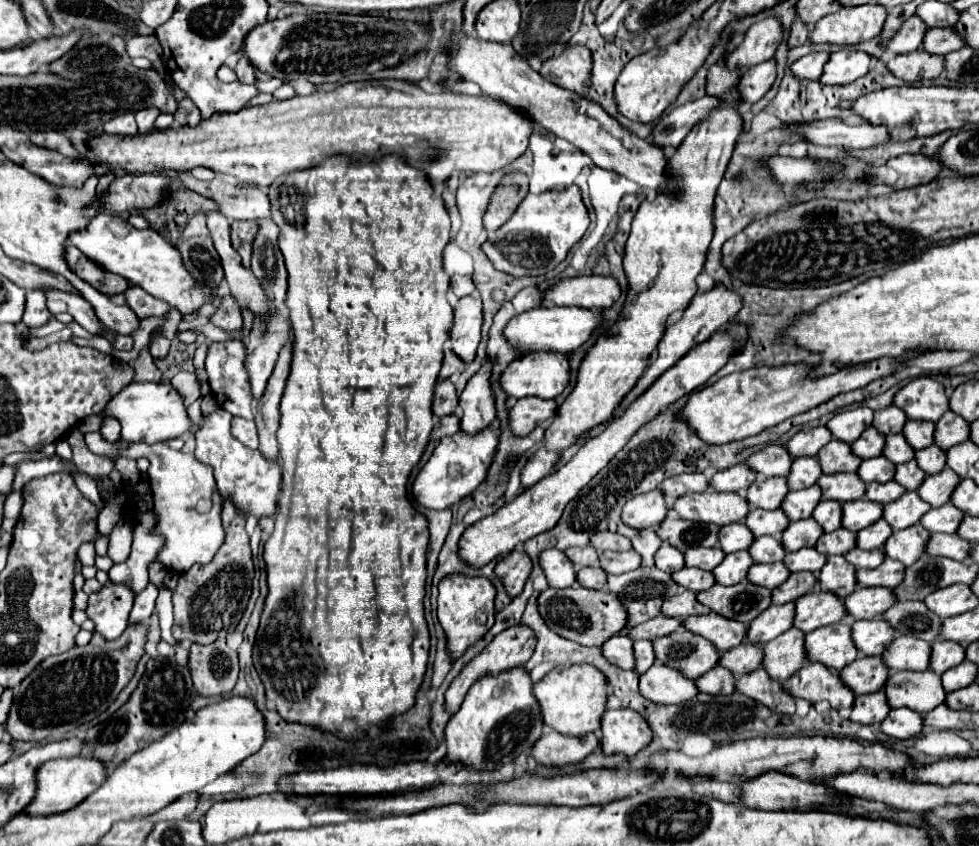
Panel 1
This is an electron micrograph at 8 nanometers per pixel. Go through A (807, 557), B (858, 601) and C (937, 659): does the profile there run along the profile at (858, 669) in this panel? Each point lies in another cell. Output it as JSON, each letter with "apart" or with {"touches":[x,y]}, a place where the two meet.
{"A":"apart","B":"apart","C":"apart"}

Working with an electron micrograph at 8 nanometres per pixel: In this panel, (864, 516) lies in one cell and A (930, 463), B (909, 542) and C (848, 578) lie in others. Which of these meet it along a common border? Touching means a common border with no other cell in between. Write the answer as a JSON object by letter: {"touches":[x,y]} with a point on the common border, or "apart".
{"A":"apart","B":"apart","C":"apart"}

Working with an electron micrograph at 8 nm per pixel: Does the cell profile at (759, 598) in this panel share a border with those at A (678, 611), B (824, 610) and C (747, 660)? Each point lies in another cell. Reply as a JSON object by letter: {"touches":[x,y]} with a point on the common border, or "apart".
{"A":{"touches":[702,603]},"B":"apart","C":"apart"}

